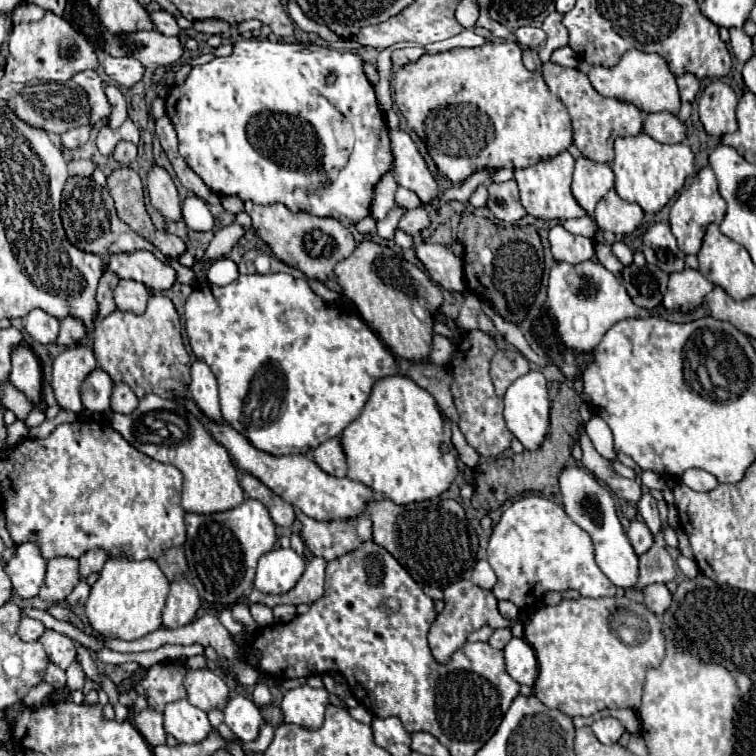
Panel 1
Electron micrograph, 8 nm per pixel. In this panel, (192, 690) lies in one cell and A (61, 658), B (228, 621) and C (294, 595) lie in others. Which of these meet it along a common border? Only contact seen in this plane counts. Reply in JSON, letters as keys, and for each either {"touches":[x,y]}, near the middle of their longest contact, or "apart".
{"A":"apart","B":"apart","C":"apart"}

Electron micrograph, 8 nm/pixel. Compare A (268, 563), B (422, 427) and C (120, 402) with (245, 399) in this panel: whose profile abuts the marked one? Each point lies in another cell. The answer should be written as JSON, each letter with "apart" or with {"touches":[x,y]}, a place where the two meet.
{"A":"apart","B":{"touches":[366,400]},"C":"apart"}

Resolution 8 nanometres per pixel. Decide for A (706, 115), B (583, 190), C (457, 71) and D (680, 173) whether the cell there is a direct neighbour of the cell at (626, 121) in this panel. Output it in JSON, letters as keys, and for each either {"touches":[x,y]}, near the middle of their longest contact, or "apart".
{"A":"apart","B":{"touches":[595,160]},"C":{"touches":[561,102]},"D":{"touches":[619,137]}}

